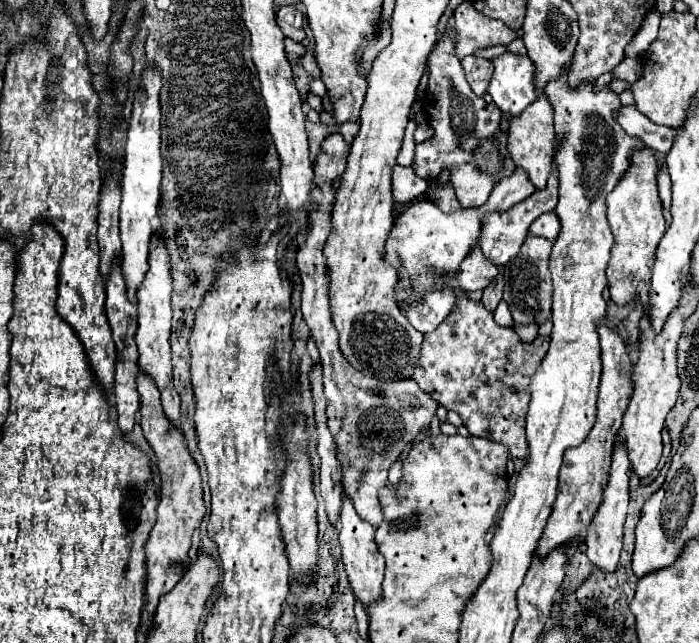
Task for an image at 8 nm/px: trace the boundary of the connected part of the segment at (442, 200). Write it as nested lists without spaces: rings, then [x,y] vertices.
[[[431,181],[429,189],[427,189],[427,195],[417,197],[415,201],[423,201],[423,199],[431,199],[433,203],[441,205],[441,209],[445,209],[447,213],[449,211],[461,211],[461,205],[457,205],[457,201],[453,201],[453,189],[449,189],[449,183],[443,185],[441,189],[437,189],[437,183]]]

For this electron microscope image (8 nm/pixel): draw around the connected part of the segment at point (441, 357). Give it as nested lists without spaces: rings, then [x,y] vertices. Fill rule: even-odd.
[[[461,291],[457,297],[457,309],[431,333],[425,333],[421,357],[413,379],[417,385],[429,393],[439,405],[447,411],[455,411],[471,435],[485,437],[509,447],[511,457],[525,457],[527,439],[525,439],[525,413],[531,399],[529,381],[539,369],[545,353],[549,349],[549,337],[537,337],[533,343],[523,343],[513,329],[503,329],[493,321],[493,313],[487,311],[481,303],[473,303]]]

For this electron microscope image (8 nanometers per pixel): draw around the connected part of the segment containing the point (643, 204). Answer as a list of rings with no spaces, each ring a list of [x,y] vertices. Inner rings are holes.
[[[641,149],[631,157],[631,167],[627,169],[625,177],[621,177],[621,181],[617,183],[617,189],[613,189],[607,197],[607,221],[611,227],[611,233],[615,235],[615,245],[611,249],[611,261],[607,267],[607,281],[609,281],[609,291],[611,291],[611,299],[617,305],[629,305],[635,301],[637,297],[637,287],[643,281],[649,281],[649,273],[655,261],[655,251],[657,245],[665,233],[665,219],[663,219],[663,209],[661,209],[661,199],[657,195],[657,175],[659,167],[657,161],[653,159],[653,149]]]

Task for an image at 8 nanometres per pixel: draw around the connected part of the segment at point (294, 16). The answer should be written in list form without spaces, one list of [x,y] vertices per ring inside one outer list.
[[[289,5],[289,7],[279,7],[277,9],[277,25],[281,27],[283,34],[286,37],[300,43],[306,33],[303,29],[303,14],[297,11],[297,7]]]

